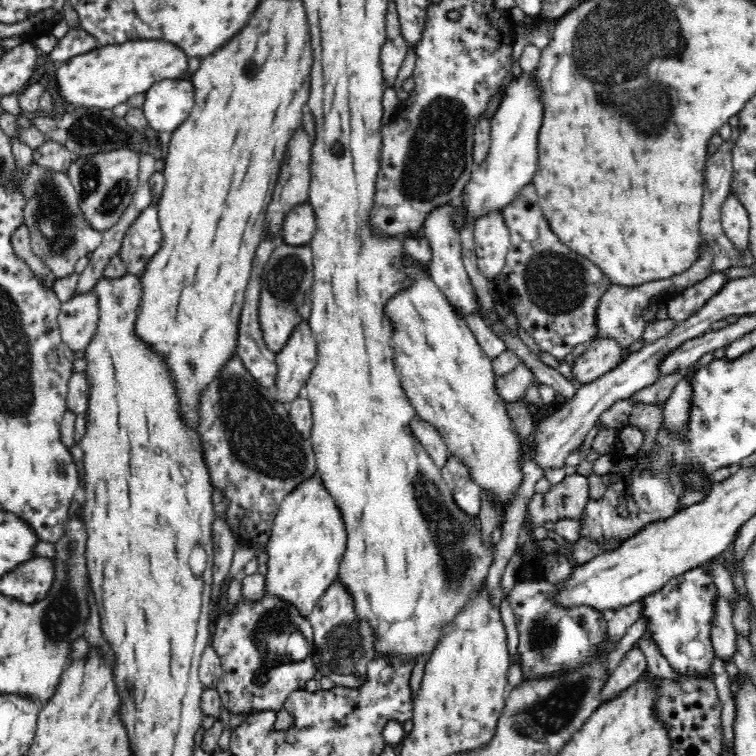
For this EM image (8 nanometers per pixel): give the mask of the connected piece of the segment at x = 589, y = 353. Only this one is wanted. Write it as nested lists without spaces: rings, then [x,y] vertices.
[[[598,337],[586,344],[582,355],[576,358],[571,373],[577,386],[610,373],[627,357],[628,348],[616,337]]]

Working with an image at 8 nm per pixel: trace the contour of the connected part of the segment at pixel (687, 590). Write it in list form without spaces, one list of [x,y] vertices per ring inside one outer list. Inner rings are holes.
[[[698,565],[669,578],[664,586],[640,599],[640,614],[646,620],[645,636],[651,639],[661,656],[681,676],[703,676],[703,680],[706,680],[713,674],[715,652],[711,628],[718,596],[714,578],[706,572],[704,566]]]

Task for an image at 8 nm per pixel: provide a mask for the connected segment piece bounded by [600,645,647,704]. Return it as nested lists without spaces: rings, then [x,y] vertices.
[[[634,645],[618,663],[617,668],[606,681],[600,703],[602,704],[604,700],[614,698],[618,691],[624,690],[627,686],[634,684],[639,674],[646,670],[646,666],[647,662],[644,653],[639,649],[638,645]]]

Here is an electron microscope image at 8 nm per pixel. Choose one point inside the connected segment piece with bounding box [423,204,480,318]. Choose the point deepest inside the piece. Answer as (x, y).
(447, 269)

